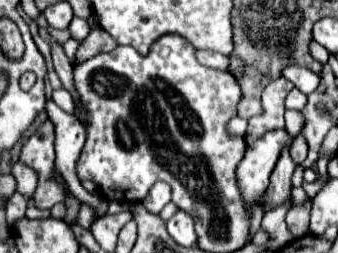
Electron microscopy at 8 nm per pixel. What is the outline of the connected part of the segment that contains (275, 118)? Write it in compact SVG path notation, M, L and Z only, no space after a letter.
M276 78L272 80L264 92L262 92L262 108L264 112L260 116L254 116L248 120L248 132L246 132L246 144L250 146L254 140L258 140L264 132L284 128L284 98L294 86L284 80Z

